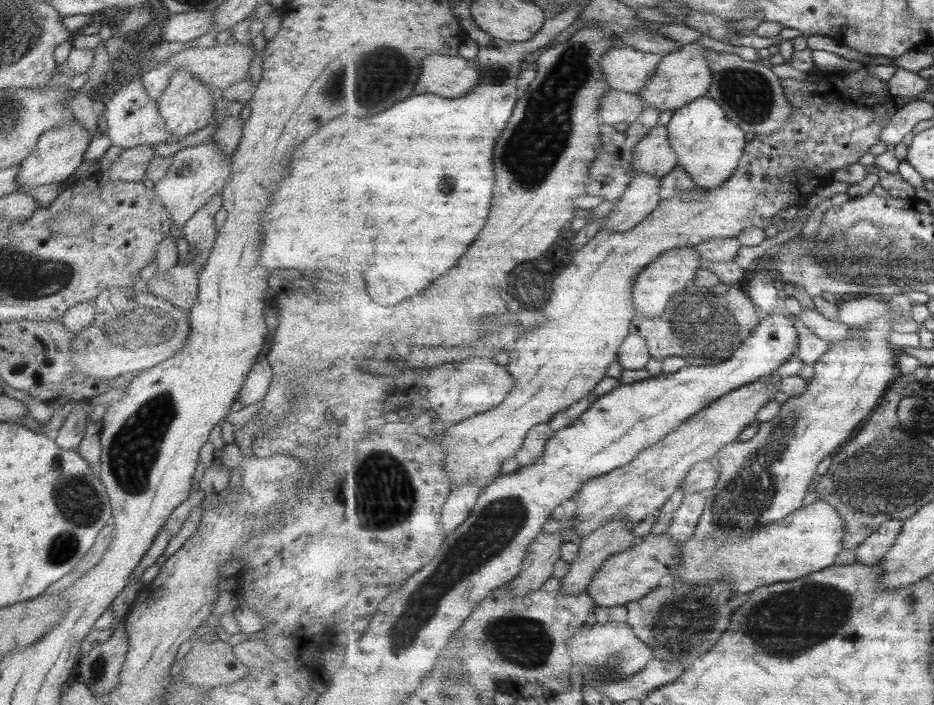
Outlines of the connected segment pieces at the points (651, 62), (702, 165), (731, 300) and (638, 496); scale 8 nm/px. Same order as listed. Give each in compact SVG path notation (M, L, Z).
M617 45L604 57L602 68L614 91L638 94L642 93L642 88L648 87L664 57L629 45Z
M710 95L678 110L668 124L668 130L670 130L672 146L679 154L680 166L690 173L695 184L700 188L716 188L728 181L738 170L749 146L748 138L746 138L747 133L738 126L737 122L734 122L734 119L729 117L726 110L722 108L722 104Z
M724 282L709 287L690 284L675 294L662 316L650 318L639 314L634 319L631 334L647 338L652 358L659 362L682 356L692 365L716 366L734 357L761 325L764 316L748 294L747 287L730 286Z
M770 375L752 385L734 390L691 418L662 442L644 450L628 466L588 482L574 498L578 501L578 509L574 515L577 518L577 536L584 538L616 520L636 526L646 516L656 514L660 508L664 508L666 502L683 488L690 471L698 463L714 460L723 448L738 442L742 434L758 421L760 410L778 398L779 388L773 384L775 383Z

